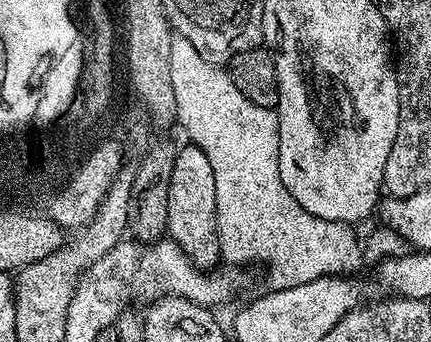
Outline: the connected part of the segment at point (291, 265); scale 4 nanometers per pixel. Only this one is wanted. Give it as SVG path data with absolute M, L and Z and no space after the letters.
M180 37L174 38L171 45L171 85L175 85L175 105L177 106L179 127L182 127L189 134L188 142L192 146L203 149L203 153L207 153L207 161L211 161L211 170L215 172L215 205L217 206L217 220L219 221L219 249L221 250L222 260L229 265L266 263L269 266L268 286L274 291L284 287L303 285L307 281L315 281L328 275L349 277L357 273L353 271L357 271L361 265L363 266L363 243L360 238L357 240L357 235L353 232L356 230L350 224L327 221L323 217L315 217L311 213L307 213L307 209L303 209L303 205L299 205L295 201L295 197L291 197L291 193L287 193L287 189L279 177L279 121L277 120L276 110L272 107L260 107L251 101L247 101L247 97L243 97L243 93L239 93L235 81L224 66L207 61L201 56L199 49L195 49L195 45L191 45L191 41Z

